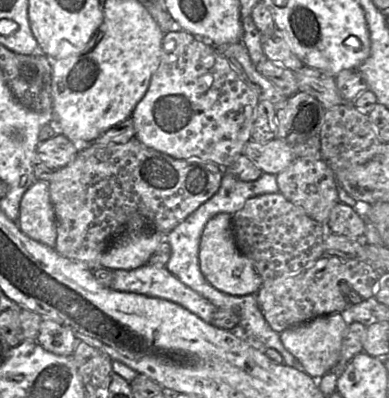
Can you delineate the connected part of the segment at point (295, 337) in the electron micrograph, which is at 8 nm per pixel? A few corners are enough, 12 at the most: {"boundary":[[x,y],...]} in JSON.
{"boundary":[[323,315],[279,333],[318,380],[337,364],[349,319]]}

